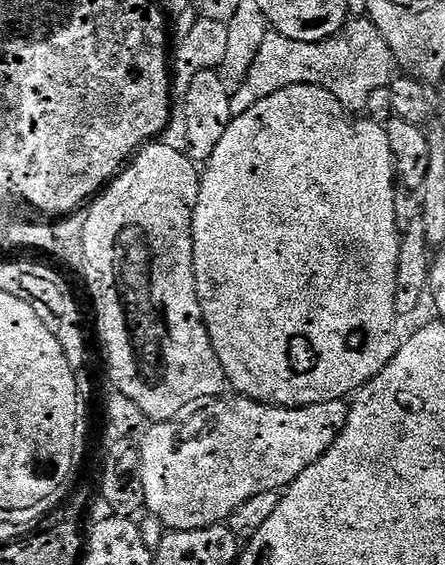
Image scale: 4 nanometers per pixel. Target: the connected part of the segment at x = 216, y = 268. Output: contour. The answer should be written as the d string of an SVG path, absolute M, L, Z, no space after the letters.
M292 84L290 87L284 87L275 92L272 96L254 104L254 106L241 115L232 119L230 126L226 129L225 135L219 141L217 148L202 171L202 180L200 182L200 200L196 207L196 216L193 219L193 232L195 242L195 266L199 274L196 277L196 283L200 290L200 295L205 307L205 317L207 319L209 335L212 337L213 347L216 349L218 361L221 362L227 382L232 383L232 387L237 396L246 399L256 399L259 403L270 403L273 407L309 407L310 405L322 405L335 399L344 401L349 397L355 396L360 388L365 387L378 372L394 358L396 352L400 349L401 340L396 339L396 317L397 310L397 292L399 291L398 269L399 253L401 245L401 232L396 228L396 211L398 197L396 197L396 187L398 188L398 172L396 167L395 155L391 151L389 128L383 123L365 121L355 127L352 124L353 116L345 110L345 107L335 99L334 93L330 93L324 87L314 84Z

